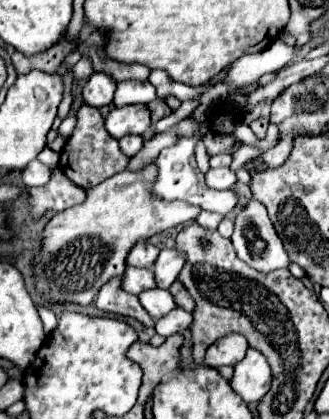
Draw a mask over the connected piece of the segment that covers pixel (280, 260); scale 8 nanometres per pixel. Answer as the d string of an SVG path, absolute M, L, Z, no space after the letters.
M251 198L251 200L247 202L247 206L243 208L243 214L235 218L235 232L233 232L233 236L231 236L233 246L235 246L235 250L237 250L237 256L239 256L243 262L247 262L249 266L253 266L255 270L259 270L259 272L273 272L273 270L277 270L277 268L289 268L291 260L289 260L289 256L287 256L287 252L285 252L285 248L283 248L283 242L281 242L281 238L277 236L277 232L275 232L271 220L269 220L269 216L267 216L265 206L261 206L259 200Z

